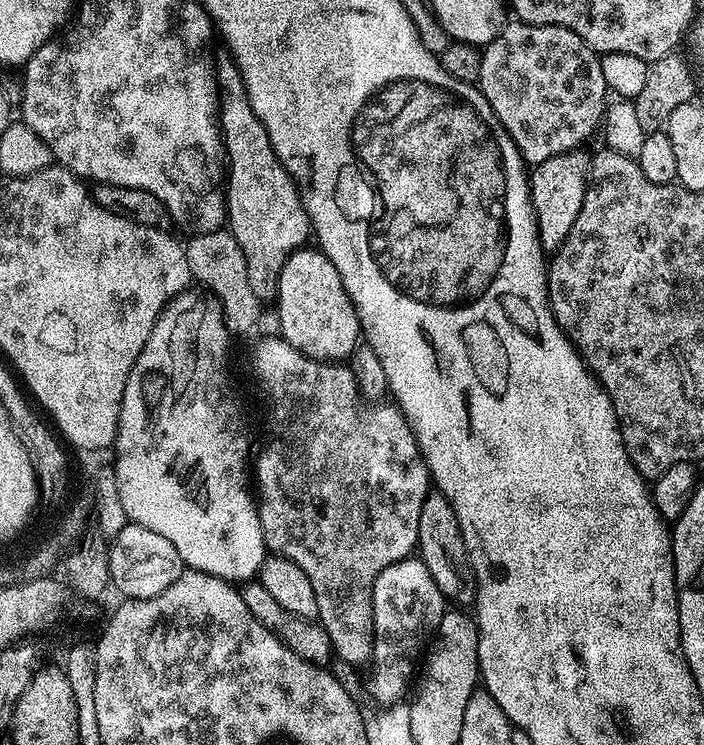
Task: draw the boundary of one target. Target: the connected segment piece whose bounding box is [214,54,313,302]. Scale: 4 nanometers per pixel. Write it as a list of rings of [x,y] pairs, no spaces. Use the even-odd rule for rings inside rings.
[[[231,55],[215,61],[216,91],[218,93],[218,123],[222,152],[226,157],[224,210],[226,228],[242,246],[246,258],[246,278],[261,302],[276,299],[282,266],[289,256],[305,247],[313,235],[312,223],[304,209],[300,192],[292,175],[282,166],[266,126],[254,114],[246,94],[244,75]]]

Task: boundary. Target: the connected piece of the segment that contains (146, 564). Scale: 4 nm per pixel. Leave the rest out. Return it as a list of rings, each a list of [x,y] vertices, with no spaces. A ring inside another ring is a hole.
[[[131,522],[111,541],[108,556],[111,587],[116,587],[121,597],[130,600],[145,600],[162,594],[162,590],[173,584],[186,568],[178,550],[174,550],[162,534],[154,534],[154,530],[146,530],[141,524]]]

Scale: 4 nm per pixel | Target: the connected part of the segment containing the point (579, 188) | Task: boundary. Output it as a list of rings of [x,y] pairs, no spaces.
[[[584,150],[563,152],[546,162],[535,165],[530,172],[532,214],[536,218],[536,230],[540,233],[540,245],[545,253],[555,253],[566,242],[578,210],[582,210],[584,195],[588,189],[589,153]]]

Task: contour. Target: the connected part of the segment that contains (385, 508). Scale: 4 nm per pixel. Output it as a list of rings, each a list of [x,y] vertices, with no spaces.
[[[273,334],[265,340],[260,340],[252,348],[252,376],[264,395],[264,404],[268,407],[268,441],[260,452],[260,457],[254,460],[254,492],[258,497],[260,509],[260,525],[264,535],[264,546],[269,553],[284,556],[294,566],[305,572],[310,578],[310,586],[314,586],[314,598],[318,598],[319,623],[330,634],[332,651],[345,664],[360,666],[367,665],[372,658],[376,642],[376,627],[374,626],[374,582],[386,566],[399,560],[409,559],[418,548],[418,518],[422,518],[422,502],[426,502],[430,489],[433,487],[432,475],[424,461],[424,455],[408,425],[408,417],[400,411],[395,403],[378,404],[382,402],[369,402],[360,383],[354,378],[351,367],[340,362],[327,360],[312,360],[304,356],[294,346],[287,344],[279,335]]]

